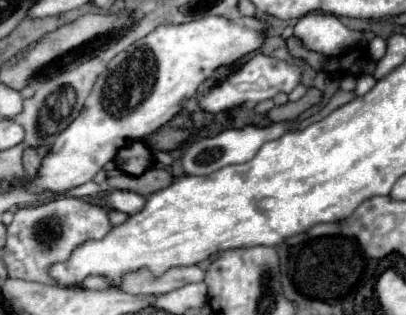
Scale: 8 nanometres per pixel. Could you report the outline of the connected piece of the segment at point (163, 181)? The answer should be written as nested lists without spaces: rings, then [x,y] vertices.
[[[148,169],[148,175],[140,175],[140,177],[132,177],[132,175],[124,175],[124,173],[108,177],[108,187],[110,189],[134,191],[138,195],[152,195],[152,193],[168,187],[172,181],[174,179],[166,169],[164,171]]]

